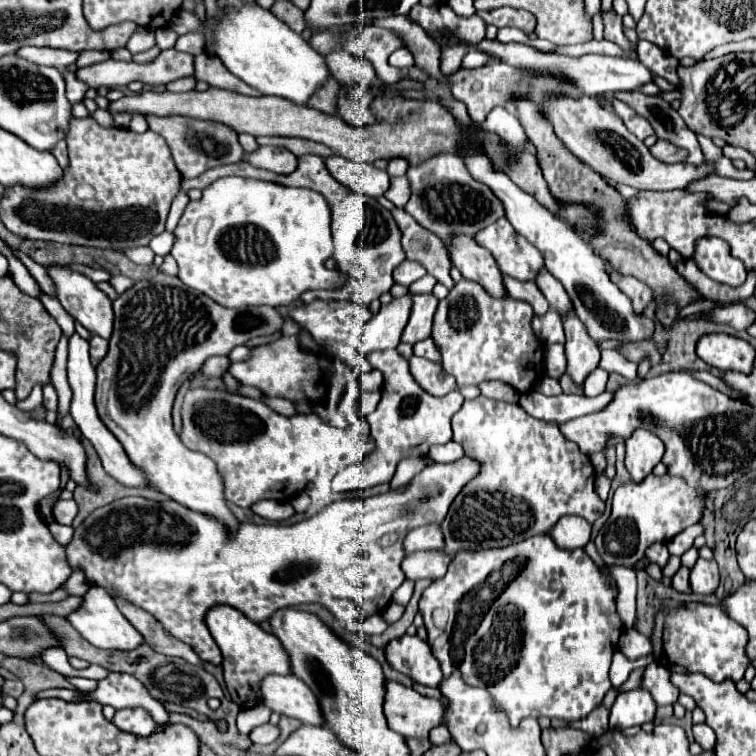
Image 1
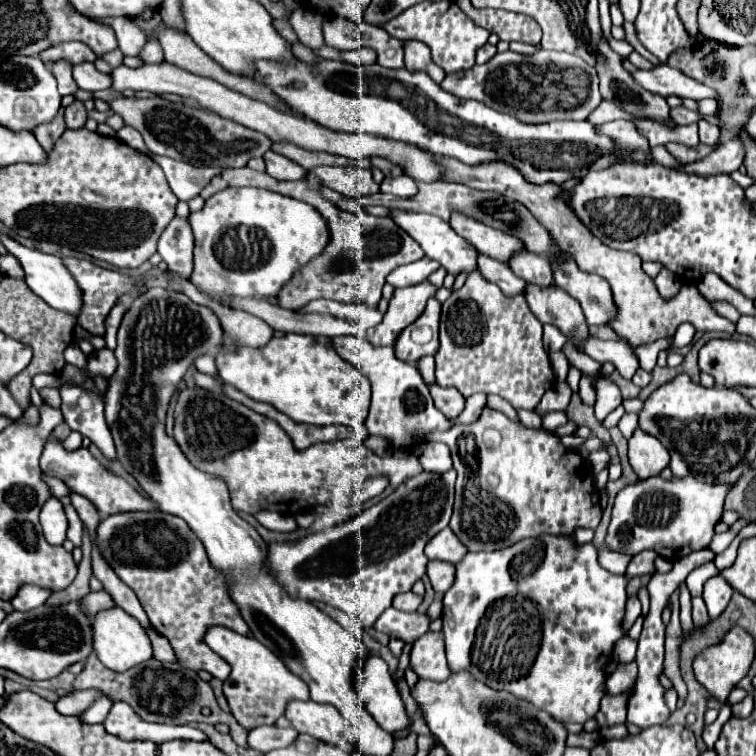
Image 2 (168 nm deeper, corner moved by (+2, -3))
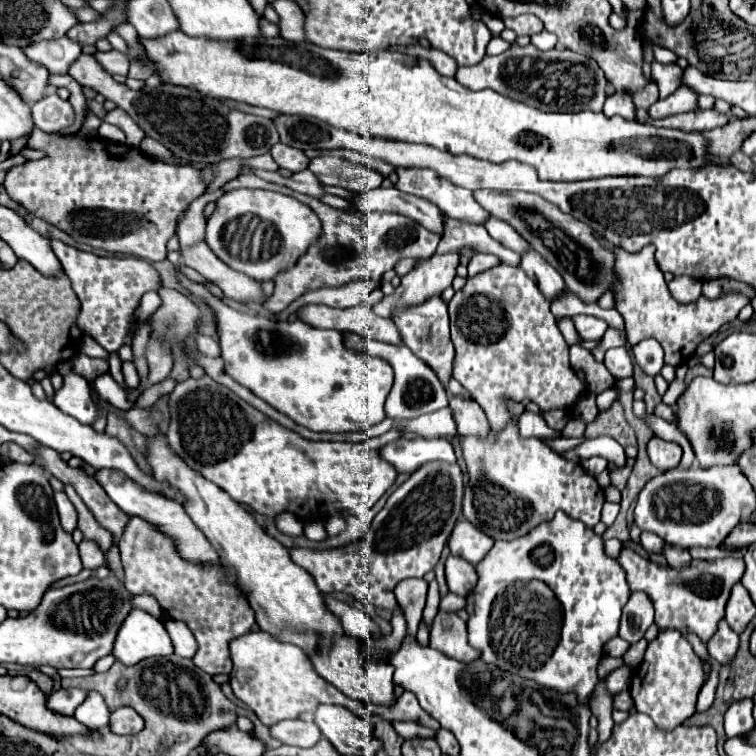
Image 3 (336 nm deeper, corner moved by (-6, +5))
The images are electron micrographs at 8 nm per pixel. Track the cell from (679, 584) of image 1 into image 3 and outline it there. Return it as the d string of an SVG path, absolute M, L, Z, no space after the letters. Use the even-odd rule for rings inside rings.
M724 619L718 625L720 627L714 631L714 637L708 639L706 647L708 647L708 653L710 653L712 659L716 659L720 663L726 663L726 661L730 661L736 655L738 635L726 625Z

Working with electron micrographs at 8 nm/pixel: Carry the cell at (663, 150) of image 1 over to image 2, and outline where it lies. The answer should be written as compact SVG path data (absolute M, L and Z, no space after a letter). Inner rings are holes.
M668 143L666 149L668 149L678 161L682 161L682 163L686 165L686 163L694 163L694 161L706 157L708 153L712 153L712 151L716 149L716 145L710 147L710 145L700 143L700 145L696 145L696 147L688 147L688 145L682 145L682 143Z

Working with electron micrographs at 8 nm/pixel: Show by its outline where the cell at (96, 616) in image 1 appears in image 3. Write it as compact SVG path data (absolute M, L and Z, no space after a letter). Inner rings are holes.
M132 609L116 633L112 653L120 663L136 665L148 657L170 655L174 647L160 619L146 611Z

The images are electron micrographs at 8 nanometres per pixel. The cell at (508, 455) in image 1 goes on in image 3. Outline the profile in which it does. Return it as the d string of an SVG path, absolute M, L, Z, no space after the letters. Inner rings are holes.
M446 407L416 419L400 419L396 421L396 427L424 439L446 435L458 437L468 471L468 483L464 487L464 517L494 541L522 537L538 523L552 519L556 511L564 511L586 527L594 527L600 521L604 491L596 479L588 475L580 463L568 461L550 449L548 443L518 437L516 419L512 419L502 431L490 429L486 437L456 435L452 413Z

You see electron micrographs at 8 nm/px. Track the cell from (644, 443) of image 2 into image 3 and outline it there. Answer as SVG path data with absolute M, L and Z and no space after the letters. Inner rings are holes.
M652 437L648 441L648 457L652 465L656 465L660 471L668 471L672 467L678 467L680 457L682 457L682 447L672 441L664 441L660 437Z

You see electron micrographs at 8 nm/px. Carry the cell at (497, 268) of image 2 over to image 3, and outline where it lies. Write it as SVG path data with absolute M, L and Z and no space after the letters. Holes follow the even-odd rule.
M446 217L444 237L436 249L436 255L458 253L462 247L496 255L502 263L512 265L512 267L520 265L520 255L512 253L510 249L506 249L498 241L494 241L488 235L488 231L484 229L484 225L464 225L462 221L452 221L450 217Z

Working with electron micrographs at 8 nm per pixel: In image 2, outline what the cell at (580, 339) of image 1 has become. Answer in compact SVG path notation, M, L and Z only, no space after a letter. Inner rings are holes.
M528 285L524 297L532 313L542 323L556 325L566 337L578 335L582 341L588 337L588 325L582 309L576 299L564 293L564 289L556 289L556 285L548 285L544 289L540 289L540 285Z

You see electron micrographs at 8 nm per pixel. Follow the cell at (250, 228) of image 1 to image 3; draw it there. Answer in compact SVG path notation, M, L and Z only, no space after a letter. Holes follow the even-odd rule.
M234 189L216 201L216 209L208 217L206 243L214 255L234 271L240 271L256 281L270 281L278 273L290 269L320 237L320 233L322 221L316 213L290 195L264 189Z

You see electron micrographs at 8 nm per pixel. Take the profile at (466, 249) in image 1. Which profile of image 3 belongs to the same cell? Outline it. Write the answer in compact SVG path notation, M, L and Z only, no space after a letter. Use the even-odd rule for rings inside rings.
M378 187L376 191L368 191L364 195L358 197L356 207L362 213L398 213L404 217L414 219L416 223L420 223L424 229L436 233L436 235L444 235L444 213L440 213L440 209L436 209L436 205L432 205L430 201L424 201L422 197L416 195L406 195L398 189L384 189Z

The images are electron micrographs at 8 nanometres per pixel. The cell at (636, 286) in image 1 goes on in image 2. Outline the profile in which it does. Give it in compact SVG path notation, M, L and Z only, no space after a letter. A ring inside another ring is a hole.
M438 157L438 159L446 167L448 181L458 181L458 183L464 183L478 191L496 191L496 193L516 199L524 207L532 209L534 217L550 231L550 235L556 239L556 243L566 253L572 253L572 257L576 257L576 263L580 265L582 271L604 277L608 281L608 285L612 289L612 297L616 301L616 321L612 321L610 327L618 333L618 337L626 339L628 345L640 347L646 343L654 343L662 337L674 337L678 325L684 321L692 323L698 331L720 331L720 333L730 333L730 335L734 333L734 323L720 317L710 307L710 303L698 293L698 289L694 285L684 285L678 291L678 295L672 299L660 297L652 279L648 279L648 275L642 271L642 259L636 253L616 251L616 249L610 249L604 243L600 243L600 239L594 237L580 223L580 219L572 213L568 203L564 199L558 199L562 189L556 187L554 183L546 183L546 185L528 183L520 175L518 169L514 169L512 165L506 165L502 161L482 163L482 165L464 165L464 163L460 163L456 159L448 159L448 157Z

